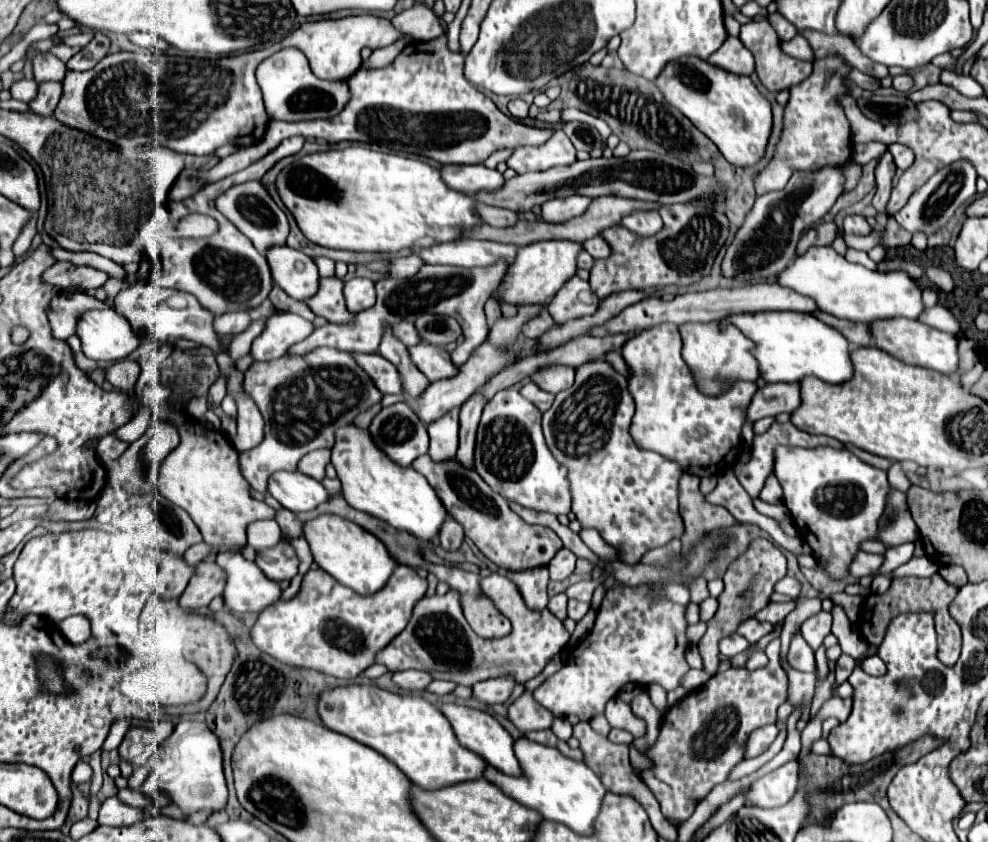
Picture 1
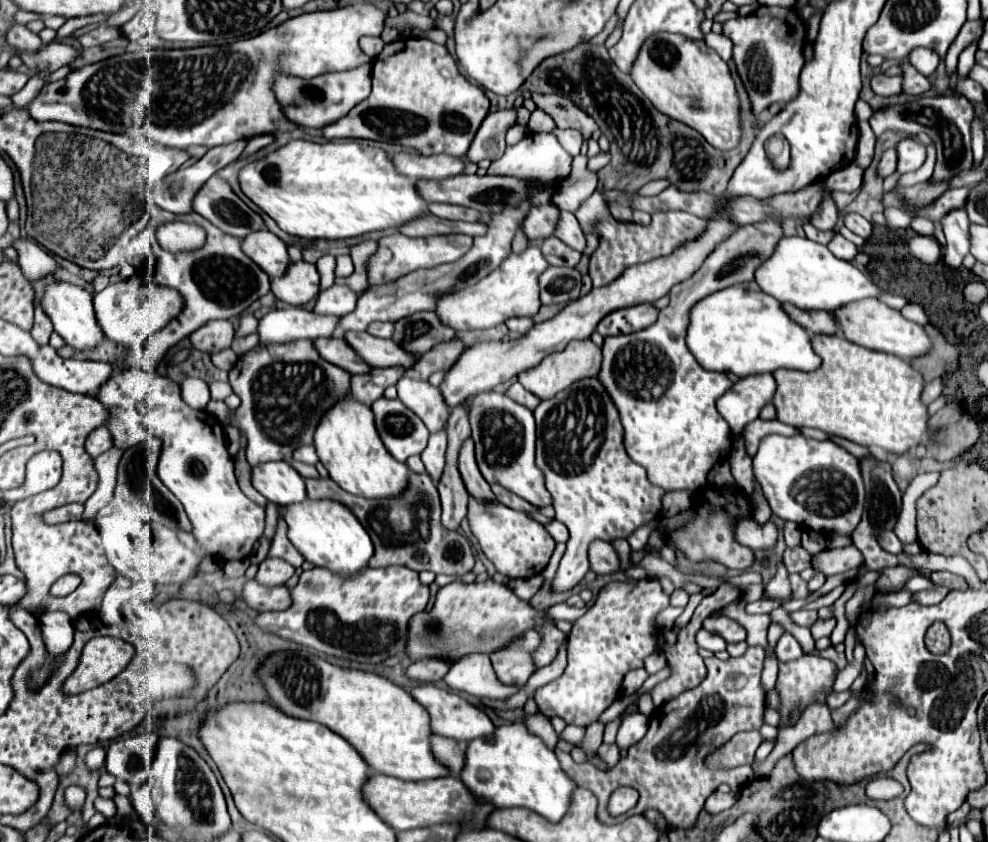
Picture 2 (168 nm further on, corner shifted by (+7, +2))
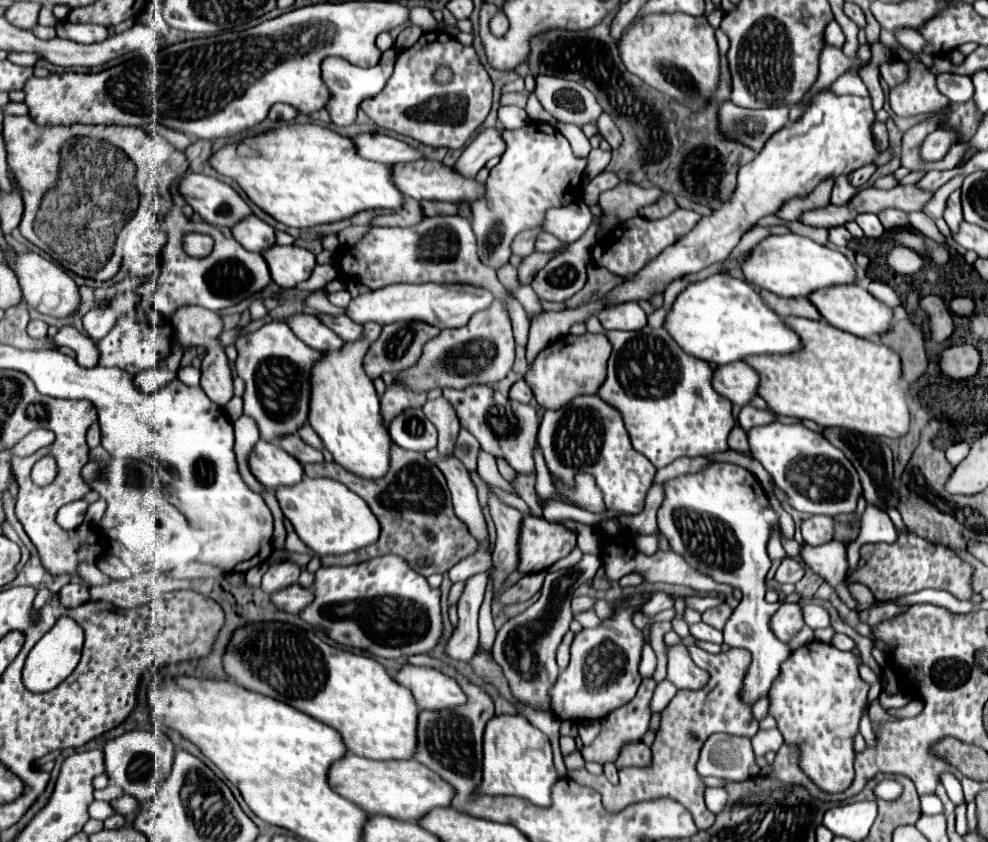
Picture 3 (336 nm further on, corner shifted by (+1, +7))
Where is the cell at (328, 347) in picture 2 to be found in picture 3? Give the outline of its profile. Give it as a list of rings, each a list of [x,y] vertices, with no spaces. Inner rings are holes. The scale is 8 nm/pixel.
[[[292,316],[292,320],[288,320],[288,326],[292,328],[292,332],[296,332],[296,336],[300,336],[300,340],[316,348],[318,352],[338,350],[344,344],[330,328],[322,326],[316,316]]]

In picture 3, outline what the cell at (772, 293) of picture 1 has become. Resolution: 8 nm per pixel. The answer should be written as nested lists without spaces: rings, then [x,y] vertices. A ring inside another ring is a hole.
[[[616,304],[616,308],[604,308],[598,312],[598,320],[604,330],[640,330],[646,326],[646,314],[638,304]]]

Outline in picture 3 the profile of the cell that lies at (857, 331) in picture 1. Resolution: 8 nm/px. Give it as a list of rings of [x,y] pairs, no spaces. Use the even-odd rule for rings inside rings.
[[[760,290],[760,296],[780,316],[804,316],[810,320],[822,320],[820,312],[812,306],[808,298],[782,298],[768,290]]]

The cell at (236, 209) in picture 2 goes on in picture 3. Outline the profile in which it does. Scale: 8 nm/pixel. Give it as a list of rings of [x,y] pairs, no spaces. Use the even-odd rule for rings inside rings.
[[[204,174],[184,176],[180,180],[178,192],[204,222],[218,228],[230,228],[252,214],[248,204],[234,188]]]

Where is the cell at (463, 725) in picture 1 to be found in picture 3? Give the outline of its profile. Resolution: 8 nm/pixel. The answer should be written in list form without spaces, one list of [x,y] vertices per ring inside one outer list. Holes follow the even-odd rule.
[[[404,664],[392,678],[412,692],[418,708],[422,710],[442,710],[444,706],[466,702],[460,686],[434,668]]]

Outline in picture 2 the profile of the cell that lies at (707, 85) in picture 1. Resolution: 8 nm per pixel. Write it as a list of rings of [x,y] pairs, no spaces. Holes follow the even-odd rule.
[[[656,33],[652,35],[640,49],[640,55],[632,67],[632,79],[638,89],[652,101],[652,105],[662,111],[664,115],[686,123],[688,127],[696,129],[712,147],[718,151],[732,151],[738,147],[742,139],[742,121],[740,121],[740,97],[730,75],[726,61],[718,57],[718,53],[702,41],[690,41],[682,35],[674,33]]]

